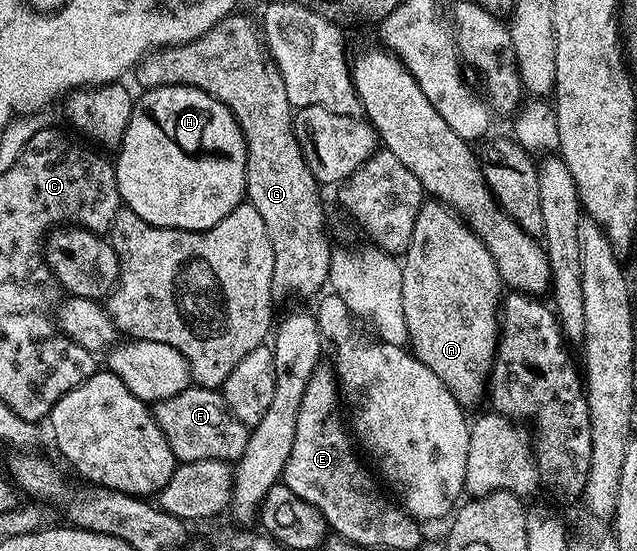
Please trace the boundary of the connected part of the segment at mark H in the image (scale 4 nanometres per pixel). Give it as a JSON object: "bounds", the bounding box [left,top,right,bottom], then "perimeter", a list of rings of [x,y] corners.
{"bounds":[114,84,248,232],"perimeter":[[[179,84],[141,91],[114,156],[123,207],[150,226],[201,232],[246,200],[248,147],[239,122],[206,90]]]}

